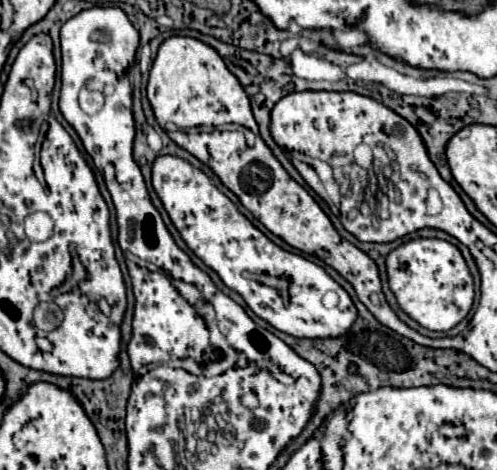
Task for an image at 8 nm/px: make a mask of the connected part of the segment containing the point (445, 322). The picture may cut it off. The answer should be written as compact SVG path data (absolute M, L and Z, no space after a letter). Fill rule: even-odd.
M414 239L402 243L386 259L388 283L406 315L430 331L448 331L472 309L474 281L462 253L448 241Z

